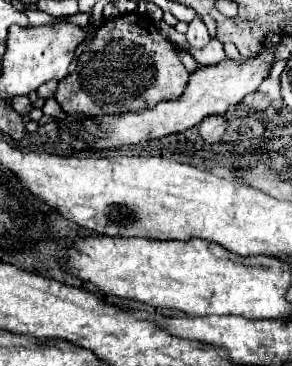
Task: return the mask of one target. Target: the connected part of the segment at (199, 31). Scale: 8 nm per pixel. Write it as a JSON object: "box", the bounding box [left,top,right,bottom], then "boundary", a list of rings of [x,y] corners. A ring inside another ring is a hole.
{"box":[186,18,210,48],"boundary":[[[194,18],[188,26],[188,32],[186,32],[186,40],[190,46],[194,48],[202,48],[208,44],[210,36],[208,36],[208,30],[206,30],[206,24],[202,22],[202,18]]]}

